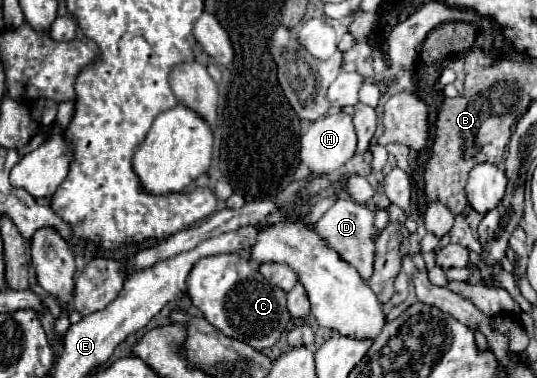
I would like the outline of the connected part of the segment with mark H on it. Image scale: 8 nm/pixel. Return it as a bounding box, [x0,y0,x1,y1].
[299,112,357,176]

